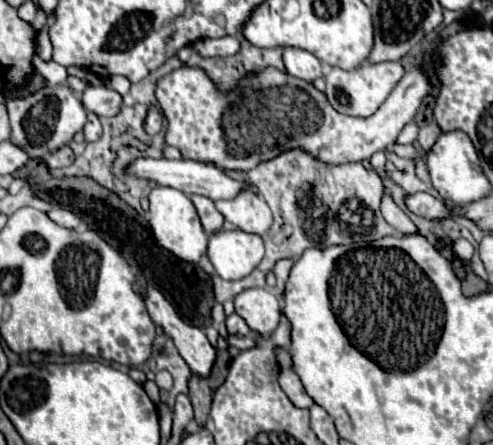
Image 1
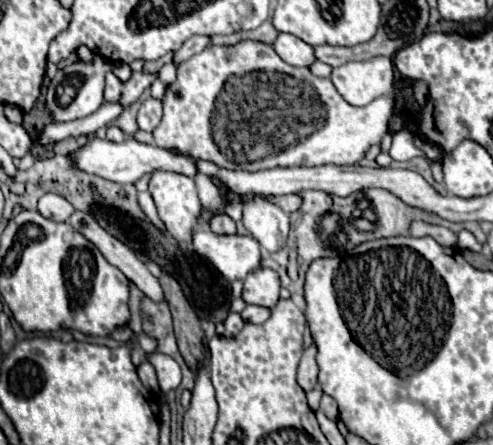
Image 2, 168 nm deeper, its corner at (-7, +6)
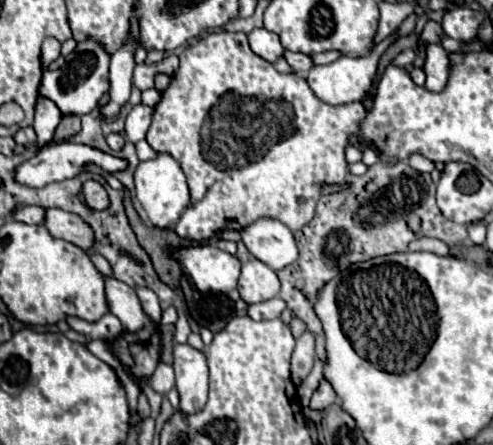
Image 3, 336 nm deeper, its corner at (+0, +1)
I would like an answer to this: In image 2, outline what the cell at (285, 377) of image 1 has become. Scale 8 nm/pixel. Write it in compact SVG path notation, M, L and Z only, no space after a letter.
M308 346L302 354L300 366L298 366L298 384L304 392L310 392L316 386L318 378L318 364L316 364L316 346Z

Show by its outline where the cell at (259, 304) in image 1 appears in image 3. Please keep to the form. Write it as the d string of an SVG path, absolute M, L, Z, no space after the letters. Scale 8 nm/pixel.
M251 259L241 269L237 289L245 303L261 303L279 295L279 279L269 265L259 259Z

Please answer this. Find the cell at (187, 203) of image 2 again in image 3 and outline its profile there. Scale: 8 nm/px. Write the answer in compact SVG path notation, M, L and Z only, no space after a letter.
M159 153L157 159L139 163L139 167L135 171L135 191L137 191L137 195L135 195L137 203L147 213L151 225L155 225L159 229L173 229L191 199L187 177L183 175L179 163L167 153Z

